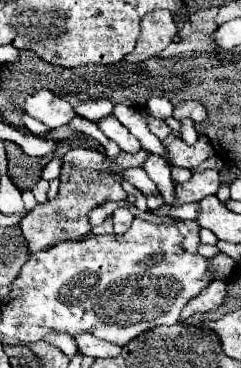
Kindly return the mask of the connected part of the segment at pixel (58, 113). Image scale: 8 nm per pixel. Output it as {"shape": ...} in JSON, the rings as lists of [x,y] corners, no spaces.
{"shape":[[[38,89],[24,99],[24,111],[34,119],[42,121],[46,127],[56,129],[66,125],[74,117],[74,109],[62,97],[56,97],[48,89]]]}

